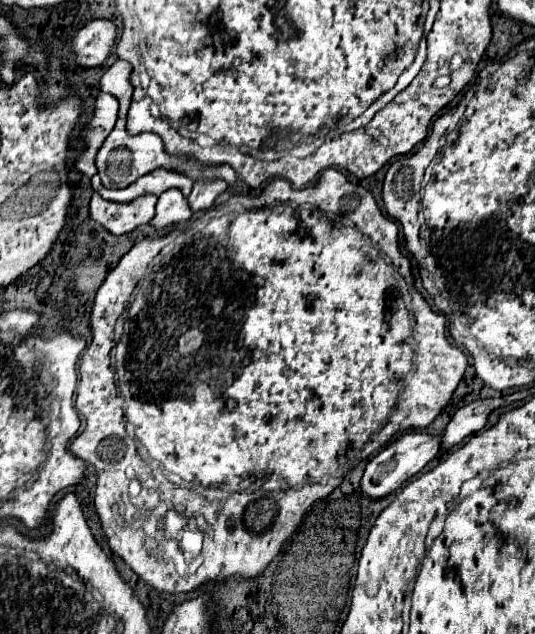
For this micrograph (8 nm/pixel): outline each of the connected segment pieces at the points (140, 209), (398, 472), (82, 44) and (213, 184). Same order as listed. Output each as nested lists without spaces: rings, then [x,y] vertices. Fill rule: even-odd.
[[[93,193],[89,213],[91,219],[101,223],[113,235],[123,235],[149,223],[155,215],[155,203],[155,195],[143,195],[141,199],[133,199],[133,203],[109,203],[107,199],[101,199],[101,195]]]
[[[411,431],[401,435],[397,441],[381,449],[365,467],[365,475],[361,479],[361,493],[369,499],[381,499],[391,493],[395,493],[407,479],[415,477],[435,455],[439,453],[439,437],[437,435],[427,435],[419,431]]]
[[[111,19],[89,21],[75,37],[73,51],[77,55],[77,65],[99,67],[117,43],[117,25]]]
[[[209,179],[209,181],[197,181],[193,185],[193,191],[191,195],[187,197],[189,199],[189,205],[193,211],[199,211],[199,209],[207,209],[213,205],[215,197],[219,193],[223,193],[227,189],[227,183],[223,179]]]

